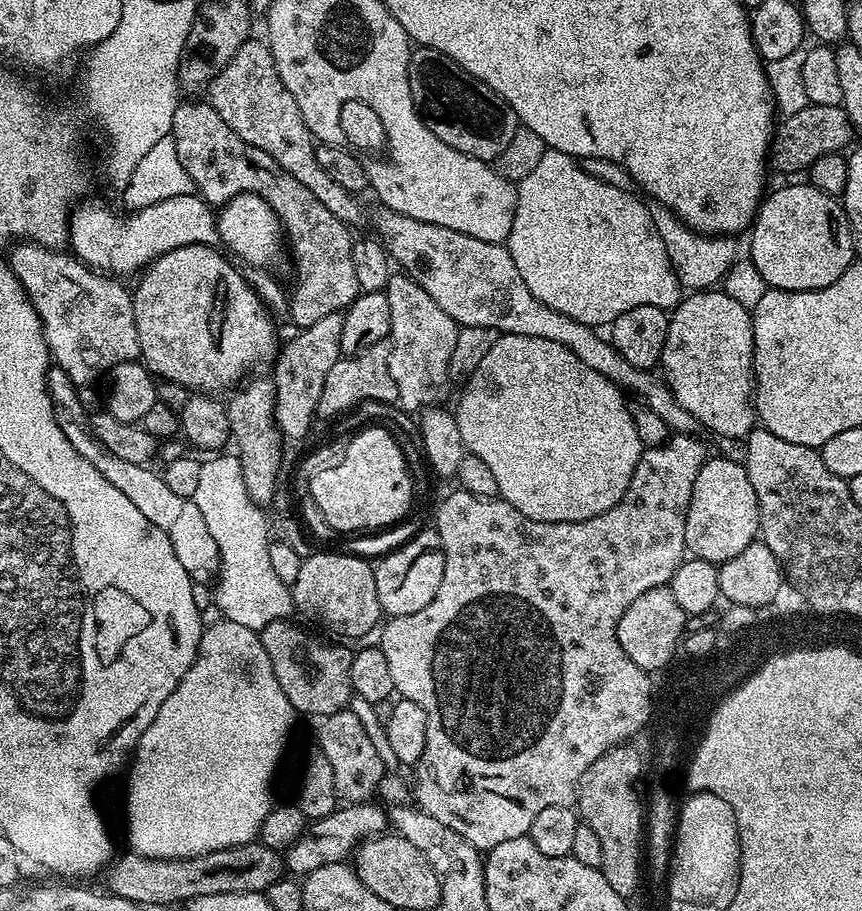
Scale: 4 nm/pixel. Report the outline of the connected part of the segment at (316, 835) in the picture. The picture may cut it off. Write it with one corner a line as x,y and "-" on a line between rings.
348,802
332,811
326,818
311,821
305,832
286,851
286,868
293,877
309,876
327,864
343,864
364,840
387,833
390,816
376,802

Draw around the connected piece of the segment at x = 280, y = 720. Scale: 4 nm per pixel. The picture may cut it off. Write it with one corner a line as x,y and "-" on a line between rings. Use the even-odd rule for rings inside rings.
217,619
217,624
212,624
203,629
200,633
200,651
196,661
190,666
190,670
186,670
186,674
178,682
178,686
170,694
170,698
166,698
166,702
162,702
162,706
158,710
158,714
154,718
154,722
150,722
150,726
146,726
146,730
142,734
142,738
137,742
134,749
134,759
131,761
132,773
128,776
128,797
124,800
124,816
128,819
128,845
127,847
133,852
139,852
149,856
152,860
184,860
187,856
201,856
204,852
213,852
214,850
222,850
230,846
238,846
239,844
253,843
260,835
260,827
266,818
266,814
270,814
270,810
274,807
274,799
272,800
272,783
276,780
276,771
280,768
280,763
284,760
284,751
288,748
288,739
292,736
292,718
294,711
290,704
290,699
286,698
286,694
282,692
282,688
272,672
270,658
267,657
266,650
260,641
260,633
255,628
247,628
246,626
238,626
238,622
230,622
229,620

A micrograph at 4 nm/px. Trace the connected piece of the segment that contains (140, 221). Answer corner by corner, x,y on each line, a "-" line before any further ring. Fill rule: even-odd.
196,194
172,197
169,200
160,201
156,205
146,206
144,209
129,211
127,214
123,214
124,216
112,212
111,206
103,204
100,200
88,199
81,199
72,210
68,225
71,251
76,259
87,264
89,268
99,270
104,274
111,274
116,278
124,278
127,272
137,271
136,273
139,273
153,260
175,248
181,248
187,244
215,245
218,240
213,209

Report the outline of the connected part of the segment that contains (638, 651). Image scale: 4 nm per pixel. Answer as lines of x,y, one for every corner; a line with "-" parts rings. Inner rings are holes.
665,586
646,590
646,594
638,594
634,602
622,614
618,622
618,646
626,650
626,658
637,666
642,666
645,672
652,674
657,670
664,670
664,660
668,658
673,646
681,646
685,635
686,617
682,606
674,599
671,587
-
655,670
655,671
654,671

